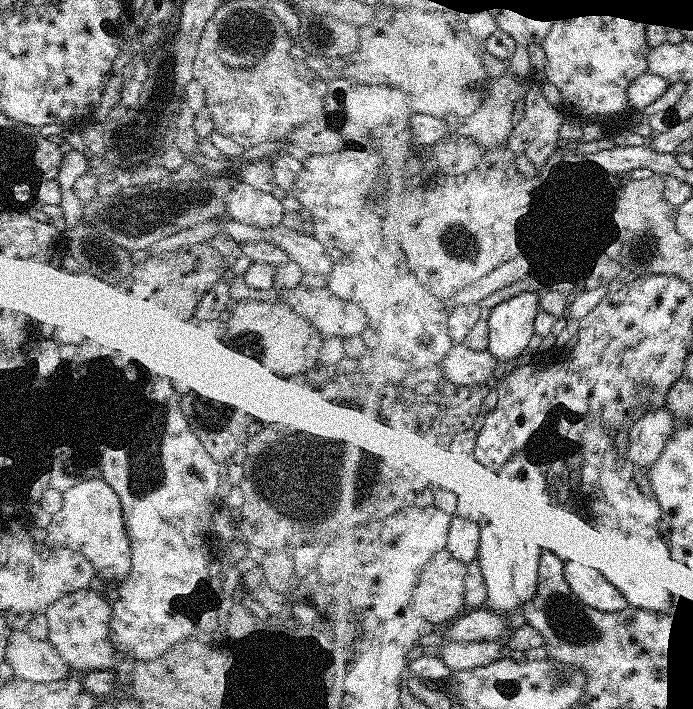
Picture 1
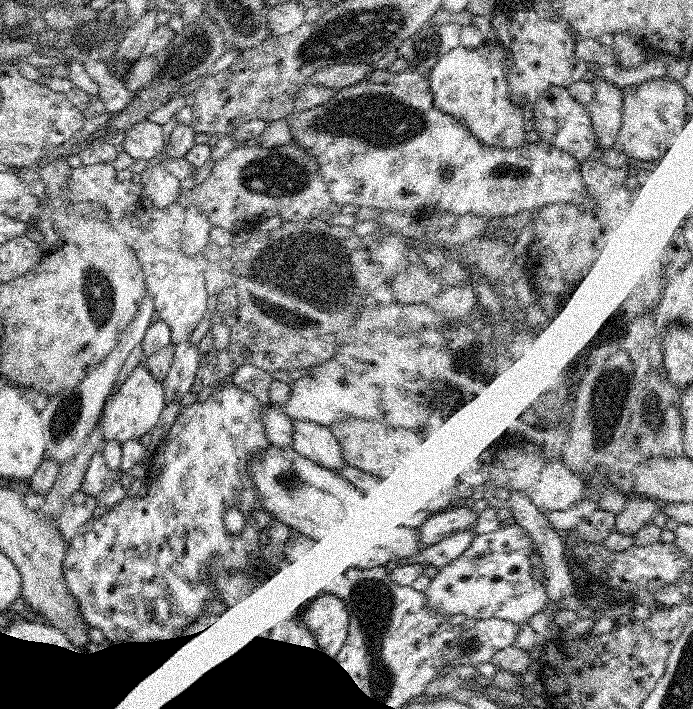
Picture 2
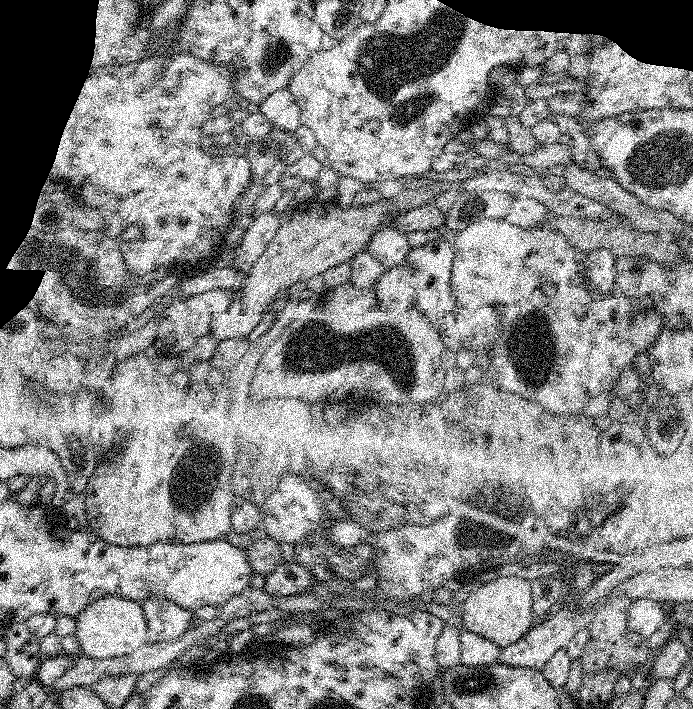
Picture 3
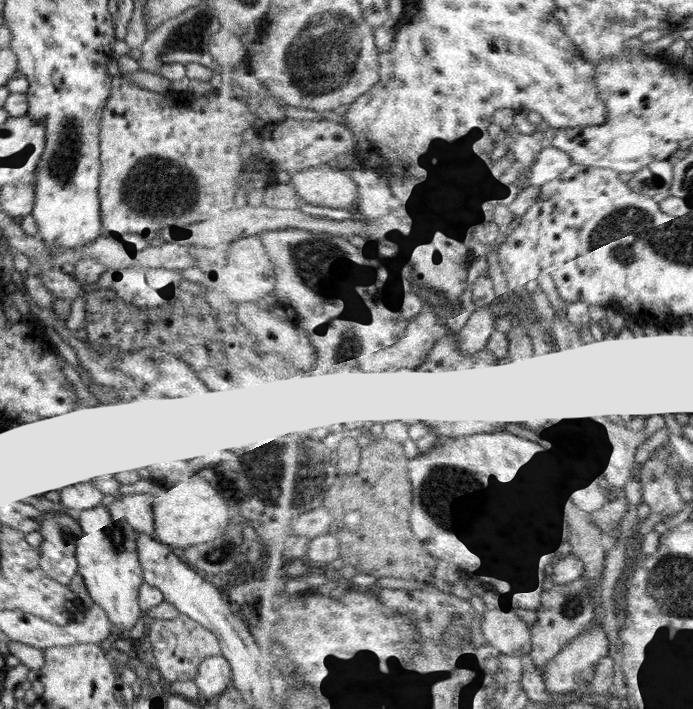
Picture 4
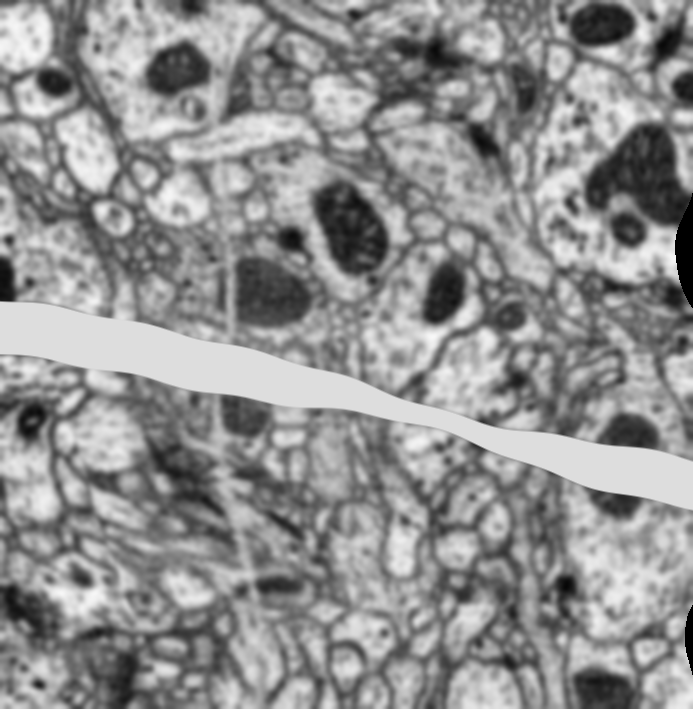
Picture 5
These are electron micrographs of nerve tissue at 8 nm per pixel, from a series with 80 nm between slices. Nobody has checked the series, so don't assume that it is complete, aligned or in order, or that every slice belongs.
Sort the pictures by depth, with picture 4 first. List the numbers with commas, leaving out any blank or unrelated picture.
4, 3, 5, 2, 1

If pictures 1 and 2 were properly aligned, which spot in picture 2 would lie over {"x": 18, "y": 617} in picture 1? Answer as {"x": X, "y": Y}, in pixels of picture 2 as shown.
{"x": 575, "y": 65}

